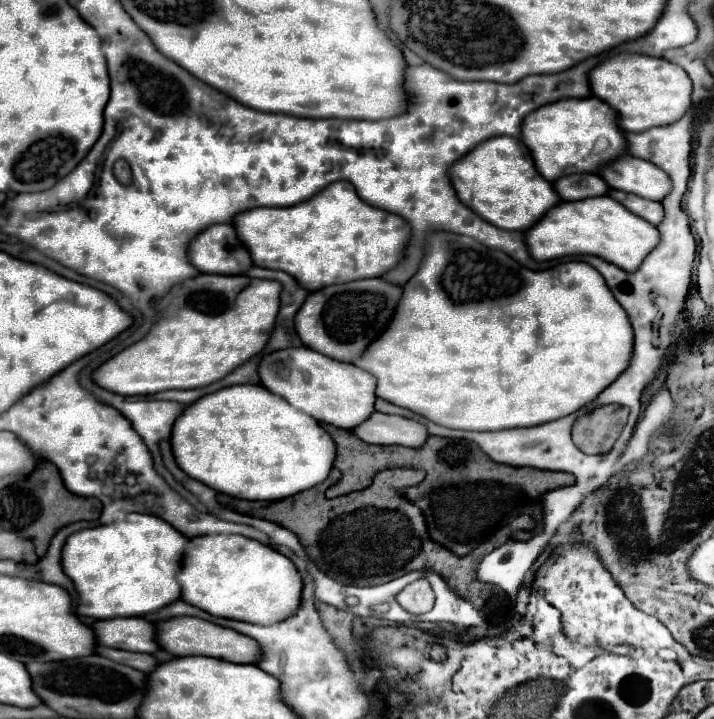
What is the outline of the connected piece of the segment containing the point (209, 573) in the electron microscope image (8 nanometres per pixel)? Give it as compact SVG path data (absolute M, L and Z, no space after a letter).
M237 534L193 538L183 558L179 582L187 604L213 616L251 624L275 624L293 616L301 606L303 580L295 564L271 546Z

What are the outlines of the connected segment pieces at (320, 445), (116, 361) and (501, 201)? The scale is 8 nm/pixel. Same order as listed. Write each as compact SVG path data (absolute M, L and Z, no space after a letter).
M259 384L229 386L187 406L173 426L171 446L177 464L185 474L217 492L243 500L283 500L309 490L329 476L337 454L335 442L317 420L305 412L297 412L287 400L281 400L281 396L267 392L267 388Z
M199 274L195 280L185 280L159 302L157 308L161 316L153 324L149 336L107 360L95 372L95 382L121 396L149 396L163 390L193 390L225 378L229 372L259 354L269 342L281 306L281 288L279 282L249 276Z
M497 136L481 142L465 154L461 162L457 160L451 166L449 176L459 200L501 230L527 232L561 202L561 196L557 196L553 184L537 172L529 148L521 140L509 136Z

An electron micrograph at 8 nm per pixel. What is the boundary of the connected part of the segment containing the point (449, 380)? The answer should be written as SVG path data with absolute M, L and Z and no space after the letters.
M433 232L427 242L427 256L419 272L403 286L403 298L397 306L397 312L389 328L379 336L357 360L355 364L363 370L369 370L377 378L377 396L385 398L401 408L413 410L415 414L425 416L427 420L457 430L505 430L505 428L529 428L545 422L559 420L577 412L581 406L593 402L617 374L629 366L629 356L633 354L633 328L625 310L613 300L611 290L607 288L603 276L585 262L565 262L549 270L529 270L517 264L513 258L499 250L489 250L483 244L467 236L457 236L449 232Z

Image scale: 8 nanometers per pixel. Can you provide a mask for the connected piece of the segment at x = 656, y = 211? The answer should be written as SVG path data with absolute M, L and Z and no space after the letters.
M611 190L609 196L617 202L621 202L627 210L631 210L633 214L641 216L643 220L651 222L653 226L661 224L661 220L665 218L665 210L659 202L653 202L653 200L645 200L645 198L639 198L639 196L633 196L633 194L625 194L621 190Z

